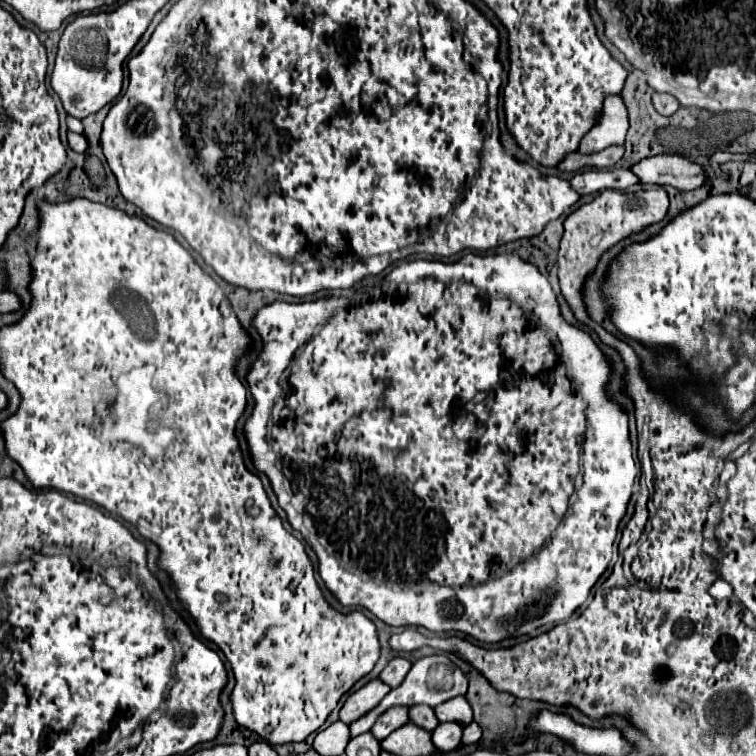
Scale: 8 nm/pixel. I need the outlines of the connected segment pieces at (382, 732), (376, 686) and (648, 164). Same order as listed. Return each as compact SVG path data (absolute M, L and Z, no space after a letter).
M393 707L393 709L387 709L379 719L377 723L373 725L371 733L383 741L385 737L389 737L395 729L399 729L401 725L409 723L409 709L407 707Z
M373 679L369 681L365 687L361 687L359 691L355 691L345 705L341 707L341 721L351 725L353 721L357 721L359 717L367 715L373 707L379 705L379 701L389 693L391 689L381 681L381 679Z
M677 153L647 157L633 165L631 171L641 179L641 183L671 185L681 191L699 189L707 181L707 171L703 165L693 163L685 155Z

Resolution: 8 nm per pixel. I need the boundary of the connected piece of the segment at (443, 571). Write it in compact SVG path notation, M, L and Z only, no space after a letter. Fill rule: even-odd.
M470 252L470 253L468 253L468 254L467 254L467 255L465 255L465 257L461 257L461 259L459 259L459 261L457 261L457 263L441 263L441 261L415 261L415 263L409 263L409 265L411 265L411 269L409 269L409 273L405 273L405 279L403 279L403 277L395 277L395 279L393 279L393 281L387 281L387 275L385 275L385 277L381 277L381 275L379 275L379 277L369 277L369 279L367 279L367 281L363 281L363 283L361 283L361 287L359 287L359 289L355 289L355 291L353 291L353 293L349 293L349 295L347 295L347 297L343 297L343 305L339 305L339 309L335 309L335 313L331 313L331 317L329 317L329 301L327 301L327 299L317 299L317 301L305 301L305 303L283 303L283 301L275 301L275 303L271 303L271 305L265 305L265 307L263 307L263 309L259 309L259 311L257 311L257 313L255 313L255 315L253 315L253 319L251 319L251 325L253 325L253 327L255 327L255 331L257 331L257 335L259 335L259 337L261 337L261 341L263 341L263 347L261 347L261 351L259 351L259 355L257 355L257 357L255 357L255 359L253 359L253 361L251 361L251 365L249 365L249 371L247 371L247 383L249 383L249 389L251 389L251 395L253 395L253 401L255 401L255 405L253 405L253 409L251 409L251 415L249 415L249 417L247 417L247 421L245 421L245 427L243 427L243 435L245 435L245 441L247 441L247 445L249 445L249 455L251 455L251 459L253 459L253 465L255 465L255 469L257 469L257 471L261 471L261 473L265 473L265 475L267 475L267 477L269 477L269 481L271 481L271 487L273 487L273 491L275 491L275 495L277 495L277 499L279 499L279 507L281 507L281 509L283 509L283 511L285 511L285 513L287 513L287 521L289 521L289 525L291 525L291 527L293 527L293 529L295 529L295 531L299 531L299 533L301 533L301 535L303 535L303 539L305 539L305 541L307 541L307 543L309 543L309 545L311 545L311 549L313 549L313 551L315 551L315 553L317 553L317 559L319 559L319 575L321 575L321 579L323 579L323 583L325 583L325 587L327 587L327 589L329 589L329 591L331 591L331 595L333 595L333 597L335 597L335 599L337 599L337 601L339 601L339 603L341 603L341 605L343 605L343 607L365 607L365 609L369 609L369 611L371 611L371 613L373 613L373 615L375 615L375 617L377 617L377 619L381 619L381 621L383 621L383 623L387 623L387 625L391 625L391 627L407 627L407 625L417 625L417 627L425 627L425 629L429 629L429 631L435 631L435 633L445 633L445 631L461 631L461 633L465 633L465 635L471 635L471 637L473 637L473 639L477 639L477 641L483 641L483 643L499 643L499 641L503 641L503 639L507 639L507 637L519 637L519 635L533 635L533 631L535 631L535 629L537 629L537 627L543 627L543 625L547 625L547 623L555 623L555 625L557 625L557 623L563 623L563 621L567 621L567 619L569 619L569 617L571 617L571 615L573 615L573 611L575 611L575 609L579 609L579 607L581 607L581 605L583 605L583 603L585 603L585 601L587 601L587 597L589 597L589 593L591 593L591 587L593 587L593 585L595 585L595 583L597 583L597 579L599 579L599 577L601 577L601 575L603 575L603 573L605 573L605 569L607 569L607 567L609 567L609 561L611 561L611 555L613 555L613 541L615 541L615 535L617 535L617 527L619 527L619 521L621 521L621 519L623 519L623 517L625 517L625 511L627 511L627 503L629 503L629 499L631 499L631 493L633 493L633 481L635 481L635 473L637 473L637 469L635 469L635 461L633 461L633 457L631 457L631 441L629 441L629 417L627 417L627 411L625 411L625 409L623 409L623 407L621 407L621 405L619 405L619 403L615 403L615 401L613 401L613 399L611 399L611 397L609 397L609 393L607 393L607 385L609 385L609 381L611 381L611 361L609 361L609 359L607 359L607 357L605 357L605 355L603 355L603 353L601 353L601 349L599 349L599 347L597 347L597 345L595 345L595 341L593 341L593 339L591 339L591 335L589 335L589 333L585 333L585 331L583 331L583 329L579 329L579 327L573 327L573 325L569 325L569 323L567 323L567 321L565 321L565 319L563 319L563 315L561 315L561 311L559 311L559 303L557 303L557 297L555 297L555 293L553 293L553 289L551 289L551 283L549 283L549 281L547 281L547 279L545 279L545 277L543 277L543 275L541 275L541 273L539 273L539 269L537 269L537 267L535 267L535 265L533 265L533 263L527 263L527 261L523 261L523 259L521 259L521 257L519 257L519 256L518 256L518 255L515 255L515 254L513 254L513 253L503 253L503 254L497 254L497 253L487 253L487 254L485 254L485 255L482 255L482 254L478 254L478 253L474 253L474 252ZM299 345L301 345L301 347L303 347L303 351L301 351L301 353L299 353L299 355L297 355L297 357L293 357L293 353L295 353L295 349L297 349L297 347L299 347ZM575 381L577 381L577 383L579 383L579 387L581 387L581 389L579 389L579 393L581 393L581 397L579 397L579 393L575 393ZM282 394L283 394L283 397L281 397L281 399L283 399L283 409L281 409L281 413L279 413L279 423L275 423L275 427L273 427L273 433L271 433L271 437L273 437L273 447L272 447L272 444L271 444L271 441L270 441L270 439L269 439L269 436L268 436L268 429L269 429L269 421L270 421L270 419L271 419L271 414L272 414L272 409L273 409L273 407L274 407L274 405L275 405L275 399L277 399L277 396L281 396L281 395L282 395ZM313 453L315 453L315 465L313 465L313 467L315 467L315 469L313 469L313 473L301 473L301 475L299 475L299 473L297 473L297 475L291 475L291 479L289 479L289 477L287 477L287 475L285 475L285 473L283 473L283 471L281 471L281 469L297 469L297 465L307 465L307 463L313 463ZM579 473L581 473L581 475L583 475L583 483L582 483L582 486L581 486L581 487L580 487L580 488L579 488L579 489L578 489L578 490L577 490L577 491L575 491L575 477L577 477L577 475L579 475ZM573 493L577 493L577 501L575 501L575 503L571 503L571 507L573 507L573 519L567 519L567 517L565 517L565 515L567 515L567 509L569 509L569 499L571 499L571 495L573 495Z

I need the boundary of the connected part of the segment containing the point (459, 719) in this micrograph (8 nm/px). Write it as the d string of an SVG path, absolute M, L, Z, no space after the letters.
M455 697L455 699L447 701L447 705L443 703L443 705L435 707L435 715L441 723L453 721L453 723L459 723L461 727L465 727L473 721L473 709L465 697Z

